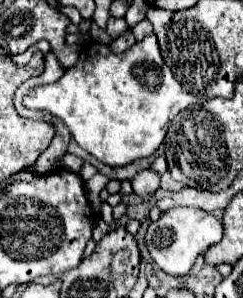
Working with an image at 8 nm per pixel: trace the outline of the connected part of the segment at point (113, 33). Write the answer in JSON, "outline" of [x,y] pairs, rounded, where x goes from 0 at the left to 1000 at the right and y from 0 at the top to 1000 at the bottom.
{"outline":[[[453,57],[453,64],[444,64],[436,104],[444,104],[444,117],[453,117],[461,131],[494,124],[494,117],[510,111],[510,97],[527,97],[527,84],[519,84],[519,70],[510,70],[510,64],[477,64],[477,57]]]}

